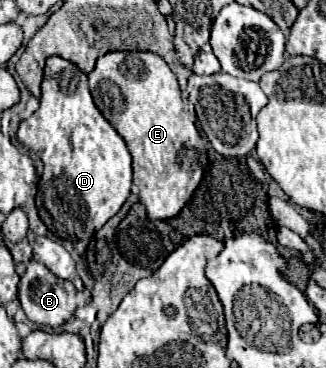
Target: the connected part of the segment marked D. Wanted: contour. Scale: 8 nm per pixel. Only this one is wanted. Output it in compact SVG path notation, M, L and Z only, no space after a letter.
M58 56L46 60L40 108L32 118L20 122L16 138L20 144L36 152L44 164L40 192L44 194L46 208L40 206L40 214L58 238L70 238L70 228L76 238L90 240L130 196L131 154L126 142L96 108L88 90L88 78L76 64Z

